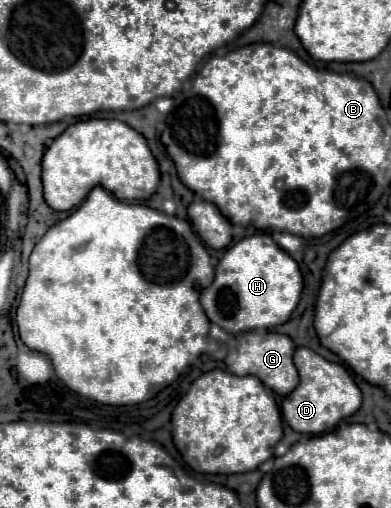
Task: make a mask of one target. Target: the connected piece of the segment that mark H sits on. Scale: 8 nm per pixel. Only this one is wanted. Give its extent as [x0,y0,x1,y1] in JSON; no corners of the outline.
[197,235,303,335]

